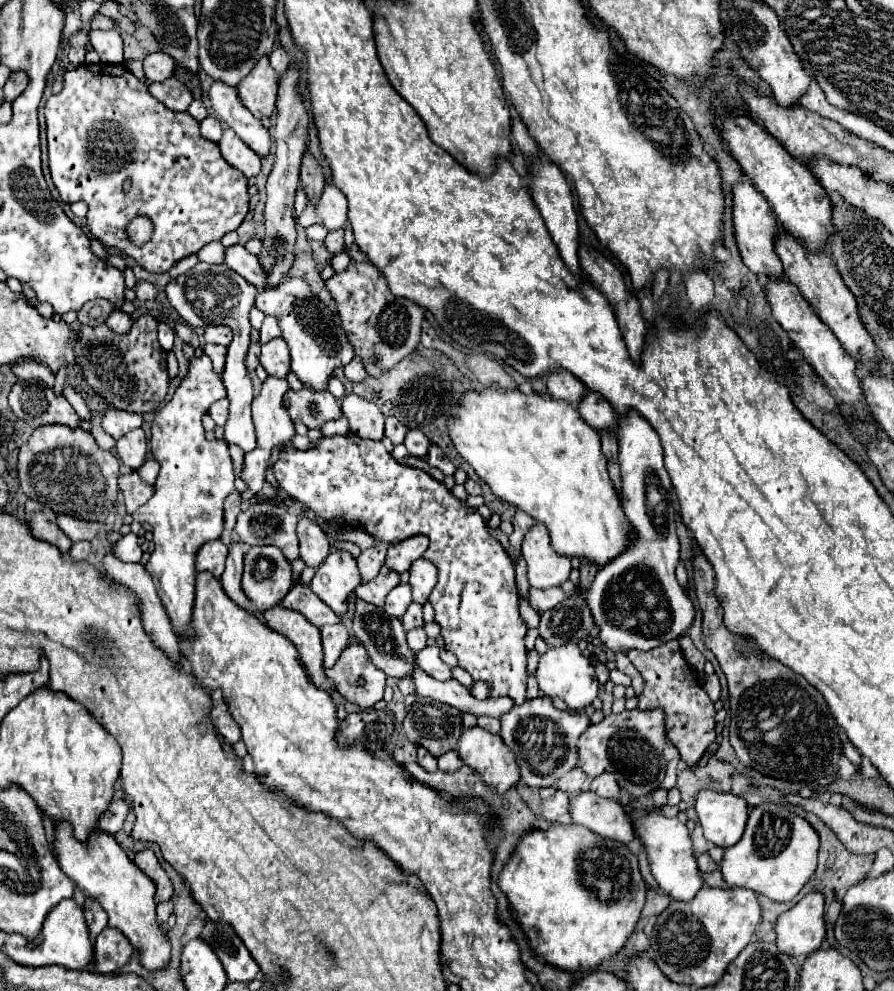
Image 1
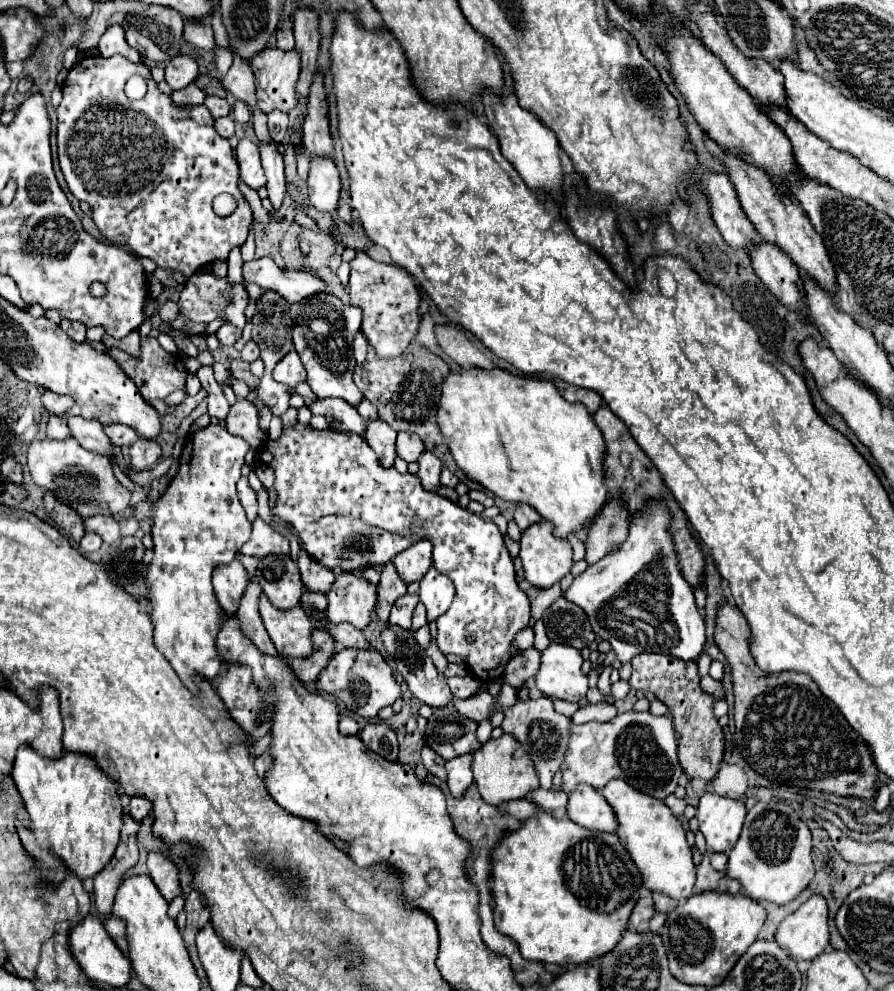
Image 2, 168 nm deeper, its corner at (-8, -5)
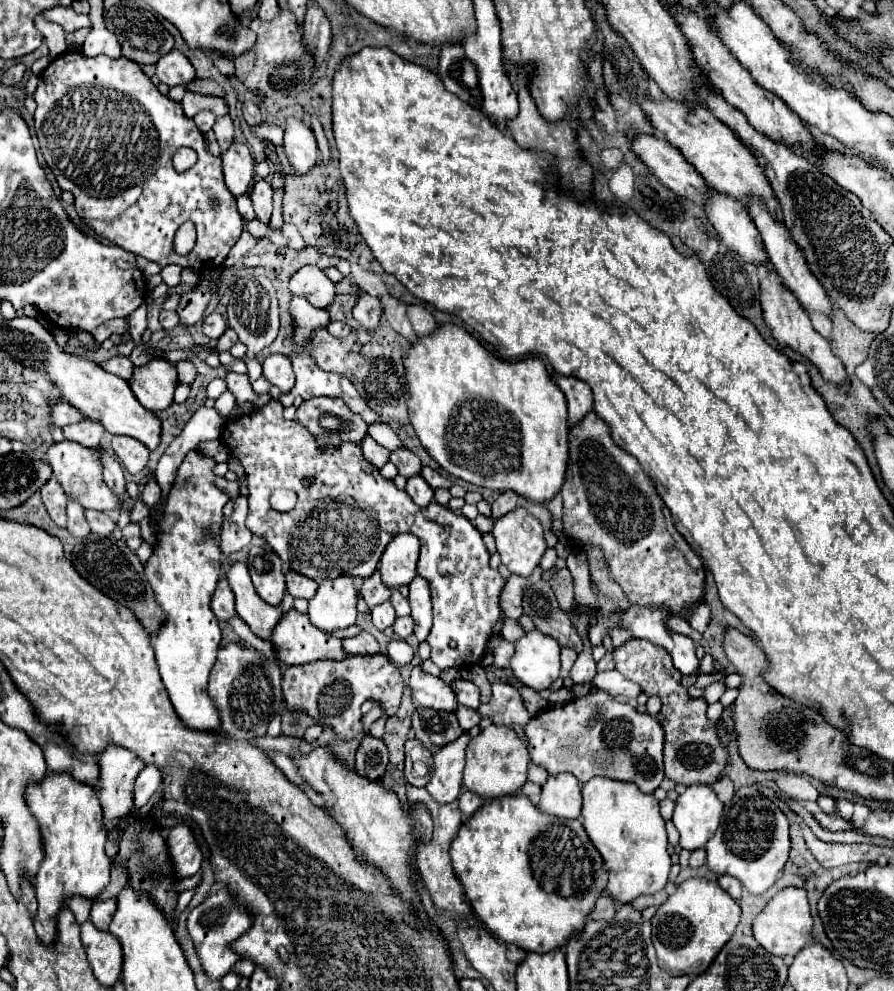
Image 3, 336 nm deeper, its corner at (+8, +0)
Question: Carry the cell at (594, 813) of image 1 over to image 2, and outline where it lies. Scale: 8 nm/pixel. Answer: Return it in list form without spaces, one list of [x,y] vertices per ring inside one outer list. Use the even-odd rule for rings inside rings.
[[[578,784],[568,794],[566,814],[572,822],[598,832],[614,832],[616,818],[610,804],[604,800],[602,792],[592,788],[590,784]]]

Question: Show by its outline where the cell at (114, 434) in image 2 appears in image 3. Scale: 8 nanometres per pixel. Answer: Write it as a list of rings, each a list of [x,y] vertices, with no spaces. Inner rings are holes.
[[[84,417],[80,423],[74,425],[66,425],[64,429],[64,437],[76,443],[82,443],[86,447],[96,447],[100,445],[100,439],[104,437],[104,425],[100,421],[88,419]]]

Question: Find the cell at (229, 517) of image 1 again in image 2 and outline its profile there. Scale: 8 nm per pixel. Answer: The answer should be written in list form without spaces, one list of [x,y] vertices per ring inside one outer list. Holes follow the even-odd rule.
[[[242,476],[242,478],[238,480],[238,498],[240,498],[242,506],[244,506],[244,512],[246,512],[248,520],[252,522],[252,520],[256,518],[256,508],[258,508],[258,506],[256,506],[256,492],[250,488],[246,476]]]

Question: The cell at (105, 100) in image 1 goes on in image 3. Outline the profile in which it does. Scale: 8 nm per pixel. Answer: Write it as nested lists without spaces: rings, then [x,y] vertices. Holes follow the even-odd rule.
[[[66,51],[52,59],[52,63],[40,73],[34,99],[38,103],[34,113],[36,135],[44,159],[60,189],[74,193],[74,207],[80,219],[88,223],[96,235],[112,241],[124,251],[142,255],[160,267],[176,263],[194,271],[212,271],[224,265],[230,249],[242,233],[242,217],[236,209],[236,197],[224,183],[222,159],[206,153],[200,129],[184,115],[178,101],[172,101],[158,91],[138,63],[132,63],[126,57],[86,57],[80,51]],[[180,147],[192,147],[202,157],[198,157],[198,163],[190,171],[178,175],[172,167],[172,155]],[[184,221],[196,225],[198,239],[188,255],[178,255],[174,251],[174,235]]]

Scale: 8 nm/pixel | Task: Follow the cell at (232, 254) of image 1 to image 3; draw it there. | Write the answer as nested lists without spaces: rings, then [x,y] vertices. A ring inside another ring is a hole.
[[[306,265],[296,271],[288,281],[288,289],[290,295],[300,295],[316,307],[328,307],[336,295],[334,283],[314,265]]]

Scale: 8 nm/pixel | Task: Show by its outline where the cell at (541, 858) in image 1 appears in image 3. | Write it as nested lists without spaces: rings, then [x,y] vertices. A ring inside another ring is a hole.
[[[504,795],[478,809],[466,821],[450,847],[450,857],[466,897],[476,915],[504,943],[518,945],[524,951],[548,953],[560,949],[568,939],[580,937],[596,899],[604,893],[608,867],[604,867],[600,851],[588,839],[580,821],[560,819],[542,813],[524,795]]]

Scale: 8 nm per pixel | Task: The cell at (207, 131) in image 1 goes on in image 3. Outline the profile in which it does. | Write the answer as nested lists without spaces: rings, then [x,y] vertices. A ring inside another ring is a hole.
[[[200,111],[200,113],[196,113],[196,117],[194,117],[194,123],[196,123],[196,127],[198,127],[202,133],[208,133],[208,131],[212,129],[214,121],[216,121],[216,115],[214,115],[212,111]]]

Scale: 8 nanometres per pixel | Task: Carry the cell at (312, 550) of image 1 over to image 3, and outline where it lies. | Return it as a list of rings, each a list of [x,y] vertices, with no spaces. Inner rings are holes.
[[[288,571],[286,575],[286,591],[292,597],[302,597],[302,599],[312,599],[316,595],[318,583],[314,579],[308,579],[306,575],[296,575],[294,571]]]

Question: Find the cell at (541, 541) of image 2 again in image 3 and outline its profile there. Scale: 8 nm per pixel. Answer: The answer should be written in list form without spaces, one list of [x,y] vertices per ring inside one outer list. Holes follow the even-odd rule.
[[[522,507],[516,509],[516,511],[510,511],[508,515],[504,515],[500,519],[496,519],[492,533],[494,533],[496,549],[502,557],[502,563],[508,567],[510,573],[516,573],[520,577],[530,577],[532,571],[540,565],[540,559],[548,549],[548,545],[544,541],[544,529],[542,529],[540,521]]]

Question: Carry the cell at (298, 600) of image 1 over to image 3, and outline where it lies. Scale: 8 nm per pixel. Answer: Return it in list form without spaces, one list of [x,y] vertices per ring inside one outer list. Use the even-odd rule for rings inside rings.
[[[362,631],[356,637],[344,639],[344,651],[346,653],[378,653],[380,649],[376,639],[368,631]]]

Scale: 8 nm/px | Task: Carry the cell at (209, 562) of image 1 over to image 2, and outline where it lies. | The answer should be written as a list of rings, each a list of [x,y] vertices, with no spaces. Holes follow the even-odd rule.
[[[234,560],[232,564],[228,564],[228,568],[218,568],[212,576],[212,582],[220,606],[224,608],[224,612],[228,612],[228,616],[234,616],[248,586],[246,568],[238,560]]]

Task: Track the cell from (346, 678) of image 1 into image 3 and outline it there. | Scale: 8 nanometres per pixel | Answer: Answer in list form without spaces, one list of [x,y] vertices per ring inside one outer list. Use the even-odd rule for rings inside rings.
[[[346,655],[344,659],[324,659],[312,661],[304,665],[286,667],[282,677],[282,693],[288,709],[304,709],[308,715],[316,717],[320,725],[330,725],[336,731],[336,737],[348,741],[362,731],[362,703],[370,697],[376,697],[386,715],[394,715],[400,697],[402,697],[404,681],[400,671],[392,665],[386,655]]]

